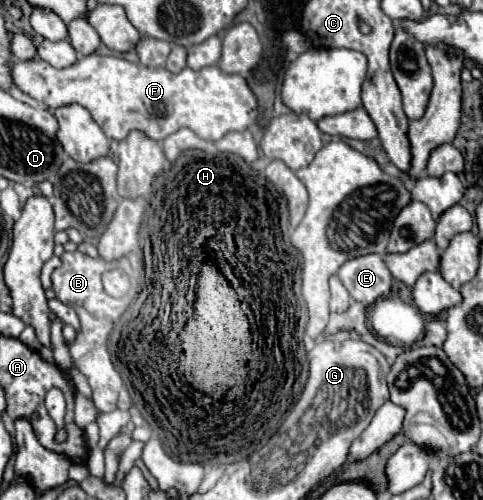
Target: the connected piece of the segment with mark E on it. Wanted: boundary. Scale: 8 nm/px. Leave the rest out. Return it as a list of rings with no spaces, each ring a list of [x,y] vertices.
[[[380,254],[358,256],[344,262],[338,270],[338,278],[348,294],[362,304],[372,304],[390,294],[392,274]]]

